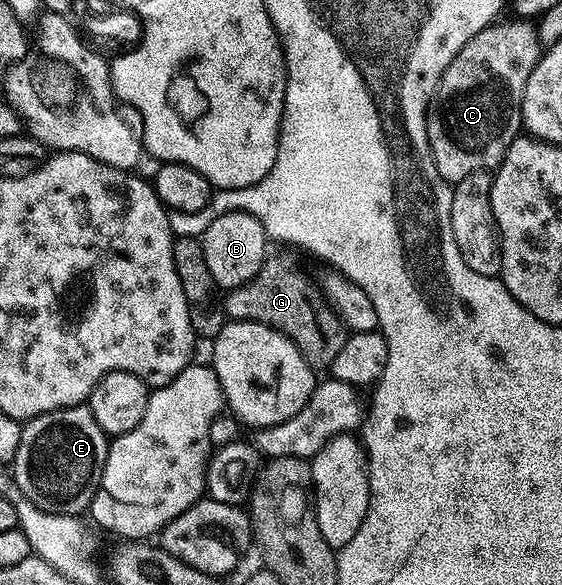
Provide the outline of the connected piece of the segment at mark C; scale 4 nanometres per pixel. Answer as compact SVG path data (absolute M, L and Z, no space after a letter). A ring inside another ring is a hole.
M510 17L507 23L502 22L495 21L480 29L456 53L436 93L436 103L442 112L434 109L427 116L434 160L451 185L464 181L468 173L497 168L506 156L508 145L523 130L522 94L544 47L538 41L538 28L533 22L522 17Z

